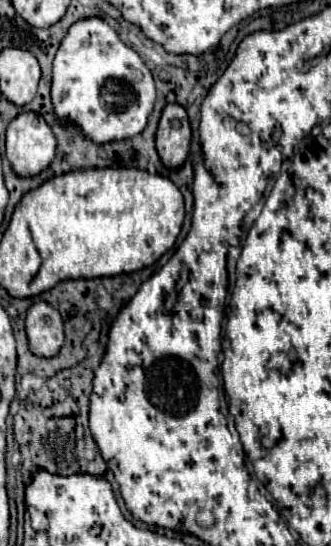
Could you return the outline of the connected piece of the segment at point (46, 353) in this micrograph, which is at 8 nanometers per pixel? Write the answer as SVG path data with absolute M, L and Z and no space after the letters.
M44 301L32 305L26 317L26 335L28 347L36 357L56 357L64 343L64 327L60 313Z

